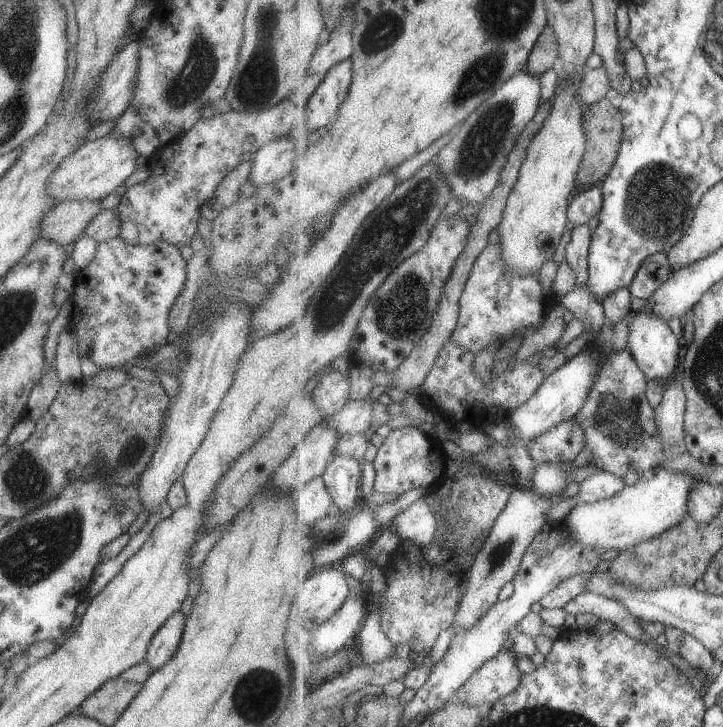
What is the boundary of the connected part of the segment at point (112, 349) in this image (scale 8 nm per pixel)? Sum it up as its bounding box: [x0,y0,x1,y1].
[69,237,186,369]

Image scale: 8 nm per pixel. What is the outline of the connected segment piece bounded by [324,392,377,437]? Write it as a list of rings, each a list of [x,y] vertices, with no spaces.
[[[377,392],[369,394],[361,400],[350,400],[341,410],[326,417],[324,422],[333,426],[339,436],[345,434],[369,434],[371,431],[371,411]]]

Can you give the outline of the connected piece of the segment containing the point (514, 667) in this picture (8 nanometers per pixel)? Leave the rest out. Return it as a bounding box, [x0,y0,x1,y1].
[455,650,523,706]

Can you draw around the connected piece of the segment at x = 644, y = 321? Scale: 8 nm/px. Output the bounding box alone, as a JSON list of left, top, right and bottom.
[628,308,681,380]

